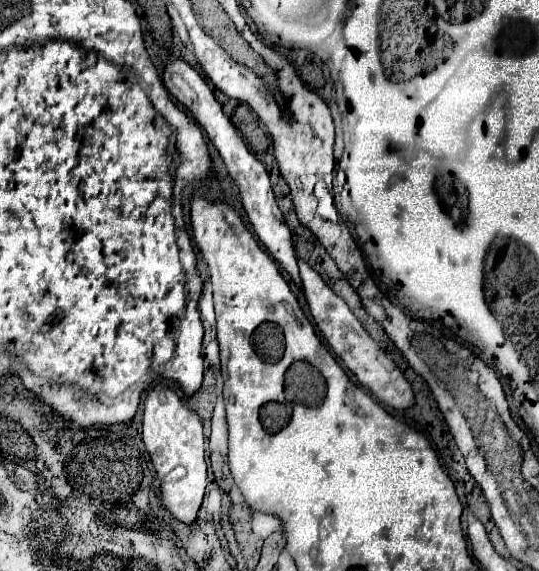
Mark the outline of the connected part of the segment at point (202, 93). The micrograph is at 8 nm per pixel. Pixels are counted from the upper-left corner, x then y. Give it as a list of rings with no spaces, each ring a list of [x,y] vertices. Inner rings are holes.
[[[169,58],[167,68],[163,72],[163,82],[165,82],[167,90],[193,114],[193,118],[197,120],[197,124],[207,132],[209,140],[219,150],[219,154],[221,154],[221,158],[223,158],[223,162],[225,162],[225,166],[227,166],[233,182],[237,184],[237,188],[241,192],[243,208],[245,208],[247,218],[253,224],[259,240],[269,250],[269,254],[289,272],[291,280],[301,288],[299,266],[297,266],[297,252],[295,252],[295,246],[293,246],[293,240],[291,240],[291,232],[289,232],[289,228],[285,224],[285,218],[283,218],[283,214],[281,214],[281,210],[279,210],[279,206],[275,202],[273,188],[269,184],[265,166],[249,152],[249,148],[245,146],[243,138],[237,134],[235,126],[231,124],[231,120],[223,114],[219,102],[215,100],[213,92],[205,84],[205,80],[187,62],[177,60],[177,58]]]

